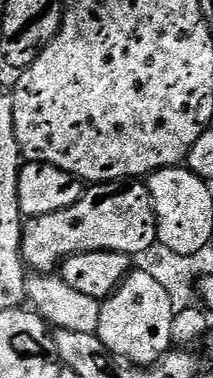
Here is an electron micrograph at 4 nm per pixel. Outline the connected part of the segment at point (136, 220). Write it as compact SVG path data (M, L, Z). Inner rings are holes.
M142 179L110 180L108 184L93 184L73 206L57 210L57 214L45 214L26 221L23 229L23 263L35 272L54 273L73 254L105 250L106 252L126 252L135 257L141 250L148 249L157 240L155 211L151 195Z

